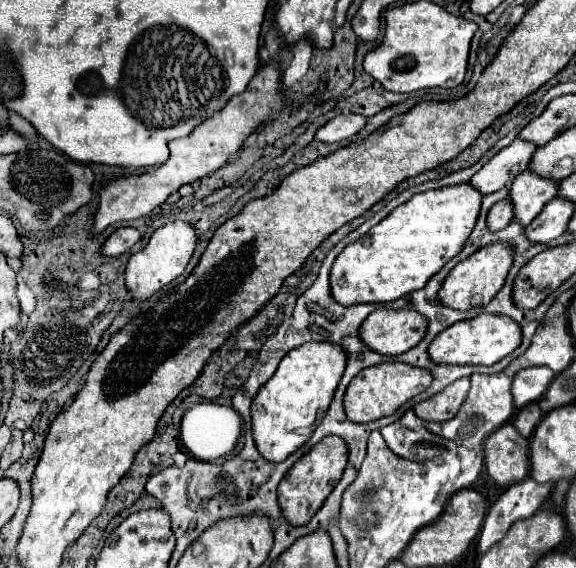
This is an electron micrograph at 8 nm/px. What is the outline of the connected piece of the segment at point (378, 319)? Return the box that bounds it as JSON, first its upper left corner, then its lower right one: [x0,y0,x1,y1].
[360,308,428,356]

